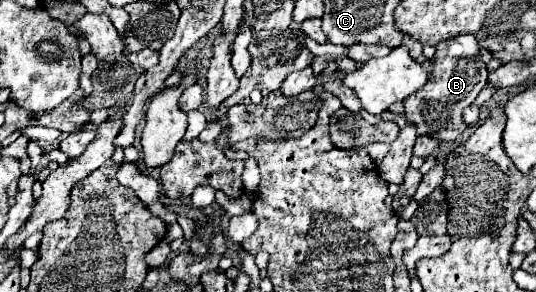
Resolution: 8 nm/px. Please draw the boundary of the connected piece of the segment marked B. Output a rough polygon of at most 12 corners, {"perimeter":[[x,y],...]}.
{"perimeter":[[474,35],[438,43],[404,101],[418,135],[454,141],[488,69]]}

